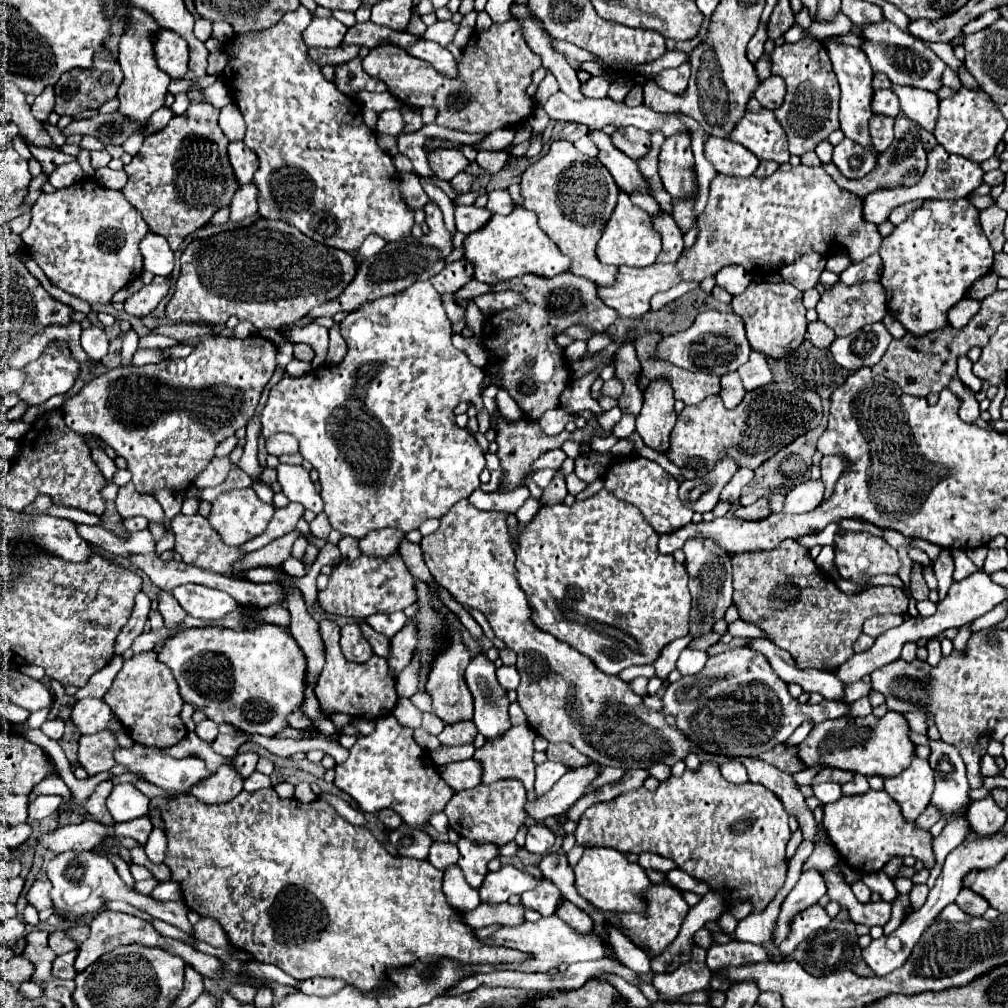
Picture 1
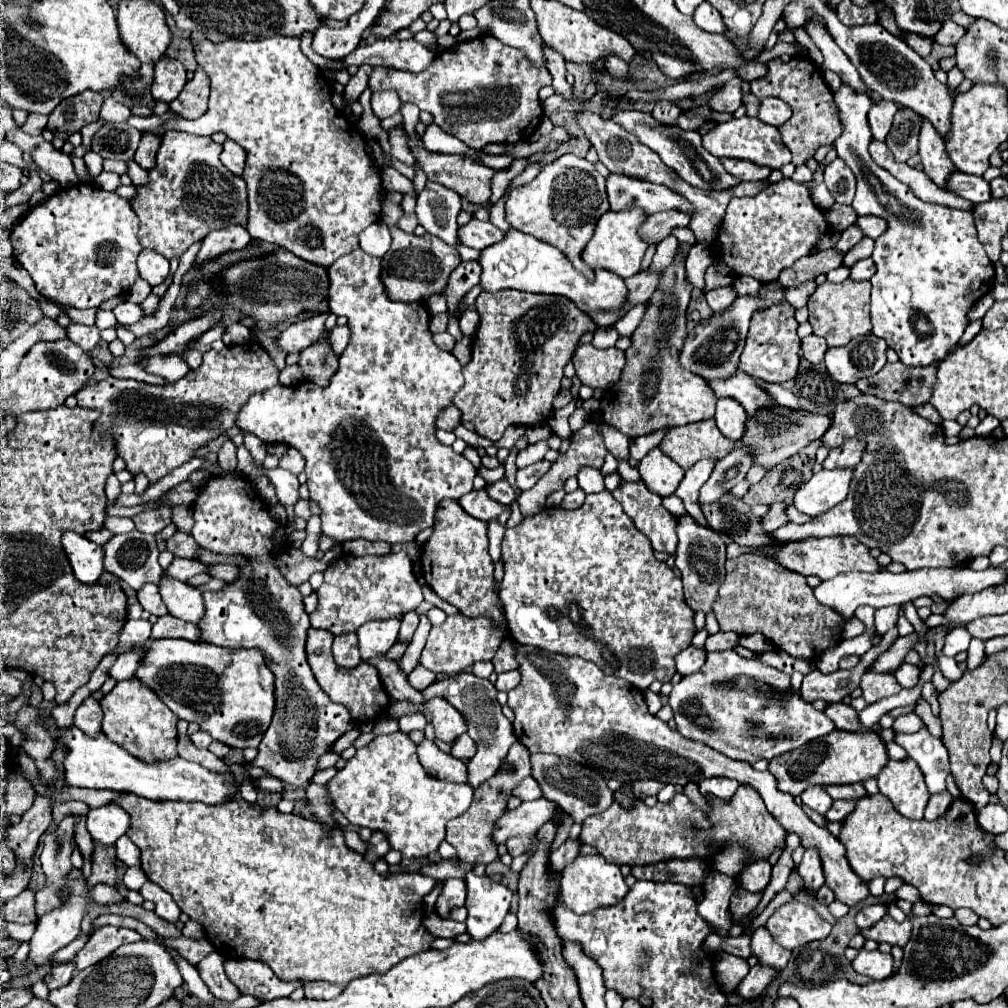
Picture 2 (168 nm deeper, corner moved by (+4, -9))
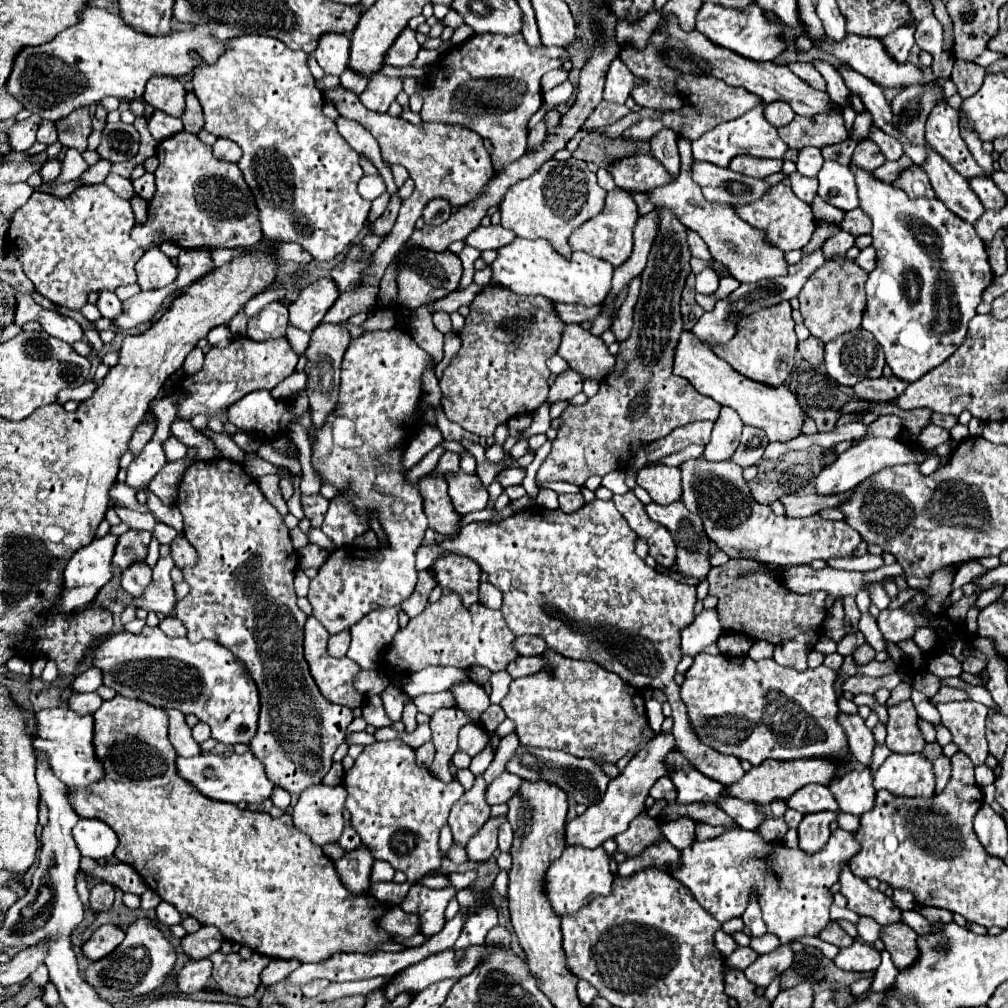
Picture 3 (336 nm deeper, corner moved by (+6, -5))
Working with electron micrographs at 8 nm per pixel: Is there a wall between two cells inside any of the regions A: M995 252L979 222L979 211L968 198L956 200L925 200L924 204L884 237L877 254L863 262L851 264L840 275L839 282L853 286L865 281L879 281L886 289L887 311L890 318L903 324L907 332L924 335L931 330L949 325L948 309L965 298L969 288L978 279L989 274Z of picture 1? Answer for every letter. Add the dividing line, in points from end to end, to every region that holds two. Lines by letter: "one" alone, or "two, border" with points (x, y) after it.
A: two, border (879, 253), (878, 255), (882, 263), (879, 280)

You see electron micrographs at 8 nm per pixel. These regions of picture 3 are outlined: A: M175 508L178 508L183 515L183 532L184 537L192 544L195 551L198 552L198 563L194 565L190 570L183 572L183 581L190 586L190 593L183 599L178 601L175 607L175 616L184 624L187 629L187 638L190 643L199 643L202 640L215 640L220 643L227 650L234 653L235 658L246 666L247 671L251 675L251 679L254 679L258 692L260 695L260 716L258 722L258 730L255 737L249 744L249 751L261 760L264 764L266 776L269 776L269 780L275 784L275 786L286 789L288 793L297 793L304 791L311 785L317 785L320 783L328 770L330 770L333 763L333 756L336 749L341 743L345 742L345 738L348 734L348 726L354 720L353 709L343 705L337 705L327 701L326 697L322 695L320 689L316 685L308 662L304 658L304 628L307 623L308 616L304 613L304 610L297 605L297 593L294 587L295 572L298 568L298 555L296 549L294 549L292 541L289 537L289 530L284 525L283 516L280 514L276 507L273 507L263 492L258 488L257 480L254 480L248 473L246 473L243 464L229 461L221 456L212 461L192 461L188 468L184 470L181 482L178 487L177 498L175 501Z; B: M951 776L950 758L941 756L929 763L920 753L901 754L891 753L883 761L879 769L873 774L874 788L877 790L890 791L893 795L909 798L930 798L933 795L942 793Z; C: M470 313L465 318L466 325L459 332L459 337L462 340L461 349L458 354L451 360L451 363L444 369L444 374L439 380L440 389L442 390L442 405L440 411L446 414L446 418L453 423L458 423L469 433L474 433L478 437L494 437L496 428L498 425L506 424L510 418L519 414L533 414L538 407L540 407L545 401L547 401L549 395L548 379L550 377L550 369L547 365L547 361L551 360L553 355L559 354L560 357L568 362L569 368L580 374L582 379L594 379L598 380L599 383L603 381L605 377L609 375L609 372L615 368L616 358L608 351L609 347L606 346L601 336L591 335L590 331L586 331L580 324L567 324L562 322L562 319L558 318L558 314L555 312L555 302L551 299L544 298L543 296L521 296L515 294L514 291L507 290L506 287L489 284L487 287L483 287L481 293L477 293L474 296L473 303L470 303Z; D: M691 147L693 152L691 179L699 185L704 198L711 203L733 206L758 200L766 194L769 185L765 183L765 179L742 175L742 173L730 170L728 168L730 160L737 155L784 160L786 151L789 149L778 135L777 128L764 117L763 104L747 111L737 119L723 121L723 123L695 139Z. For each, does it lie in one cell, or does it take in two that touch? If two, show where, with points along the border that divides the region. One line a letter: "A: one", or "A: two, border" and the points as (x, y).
A: one
B: two, border (933, 764), (933, 792), (935, 794)
C: two, border (567, 324), (562, 331), (561, 340), (557, 348), (558, 353)
D: two, border (693, 160), (706, 160), (727, 168)

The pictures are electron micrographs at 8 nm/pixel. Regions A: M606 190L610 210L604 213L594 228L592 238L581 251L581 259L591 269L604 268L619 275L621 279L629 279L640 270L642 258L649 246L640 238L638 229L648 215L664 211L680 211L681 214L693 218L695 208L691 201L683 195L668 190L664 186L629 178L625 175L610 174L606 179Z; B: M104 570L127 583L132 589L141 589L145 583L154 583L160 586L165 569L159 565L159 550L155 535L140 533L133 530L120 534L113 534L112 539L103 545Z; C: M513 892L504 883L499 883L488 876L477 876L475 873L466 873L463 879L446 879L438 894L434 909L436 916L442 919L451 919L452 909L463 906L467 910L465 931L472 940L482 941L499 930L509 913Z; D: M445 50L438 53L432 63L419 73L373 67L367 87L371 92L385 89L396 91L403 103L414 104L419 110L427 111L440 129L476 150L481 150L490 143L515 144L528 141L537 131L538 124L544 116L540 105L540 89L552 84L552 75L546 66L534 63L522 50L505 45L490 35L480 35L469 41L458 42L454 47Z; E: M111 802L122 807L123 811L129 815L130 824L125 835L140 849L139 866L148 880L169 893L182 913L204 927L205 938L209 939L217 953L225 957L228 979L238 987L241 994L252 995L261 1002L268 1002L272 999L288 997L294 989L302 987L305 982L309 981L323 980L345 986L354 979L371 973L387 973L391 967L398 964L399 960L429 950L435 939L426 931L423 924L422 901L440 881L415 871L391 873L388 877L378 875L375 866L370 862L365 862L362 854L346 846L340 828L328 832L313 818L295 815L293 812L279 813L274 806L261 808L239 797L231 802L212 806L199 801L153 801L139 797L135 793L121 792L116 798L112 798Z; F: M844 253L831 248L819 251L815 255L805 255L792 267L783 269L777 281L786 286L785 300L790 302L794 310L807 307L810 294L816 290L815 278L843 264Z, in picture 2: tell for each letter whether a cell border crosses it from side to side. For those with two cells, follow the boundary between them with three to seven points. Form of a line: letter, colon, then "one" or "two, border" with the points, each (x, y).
A: two, border (610, 210), (638, 206), (646, 216)
B: one
C: two, border (463, 879), (464, 892), (464, 905)
D: one
E: two, border (226, 961), (231, 958), (241, 957), (260, 960), (283, 980), (303, 979), (305, 981)
F: two, border (814, 279), (809, 278), (800, 284), (787, 288)

